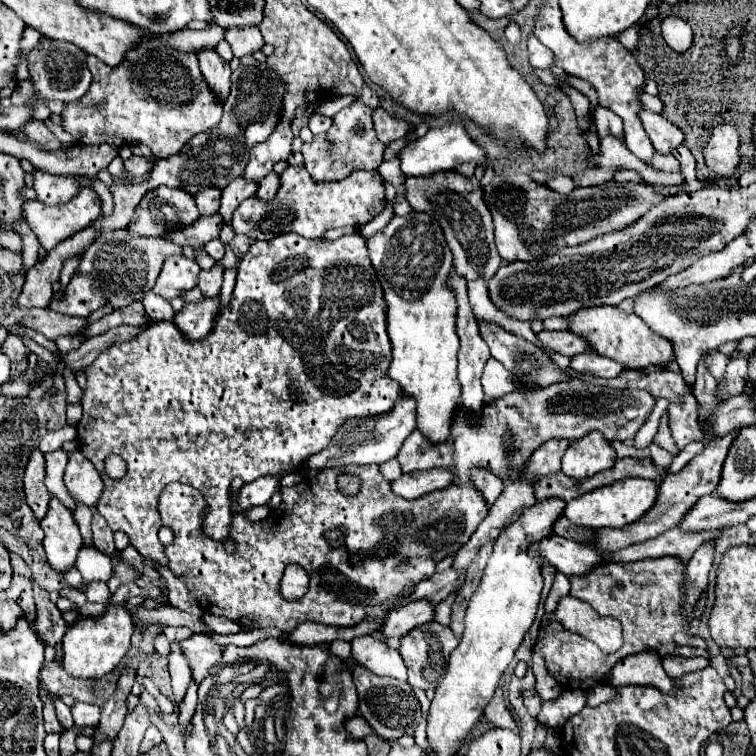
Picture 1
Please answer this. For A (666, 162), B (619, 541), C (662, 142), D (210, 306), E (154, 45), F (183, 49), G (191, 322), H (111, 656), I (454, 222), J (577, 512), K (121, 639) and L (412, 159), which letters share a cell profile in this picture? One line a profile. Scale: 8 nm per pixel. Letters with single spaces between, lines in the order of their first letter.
A
B
C
D G
E F
H K
I
J
L

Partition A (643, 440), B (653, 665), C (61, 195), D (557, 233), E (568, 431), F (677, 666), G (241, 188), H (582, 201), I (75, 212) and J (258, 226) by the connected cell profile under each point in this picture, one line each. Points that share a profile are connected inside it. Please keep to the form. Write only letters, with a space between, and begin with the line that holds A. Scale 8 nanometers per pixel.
A
B
C
D H
E
F
G
I
J

